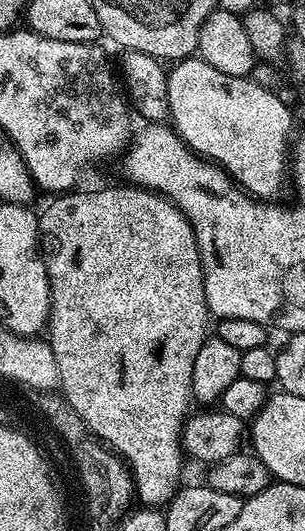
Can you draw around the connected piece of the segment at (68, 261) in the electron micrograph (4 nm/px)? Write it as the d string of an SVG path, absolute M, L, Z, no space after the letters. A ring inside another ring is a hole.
M100 187L97 191L80 191L73 189L60 193L43 212L38 215L40 237L38 246L44 256L44 264L48 270L48 284L52 290L52 314L49 316L47 332L52 333L50 346L54 353L54 361L58 361L60 370L60 386L62 398L69 403L78 417L82 419L88 430L107 445L123 462L130 472L134 484L135 498L141 499L144 505L164 505L176 494L180 479L180 459L182 460L182 432L184 420L193 406L192 374L194 373L194 357L198 357L198 349L202 349L204 340L210 335L210 312L206 305L206 289L204 288L204 270L200 264L200 250L194 229L188 218L176 208L172 200L147 187Z

